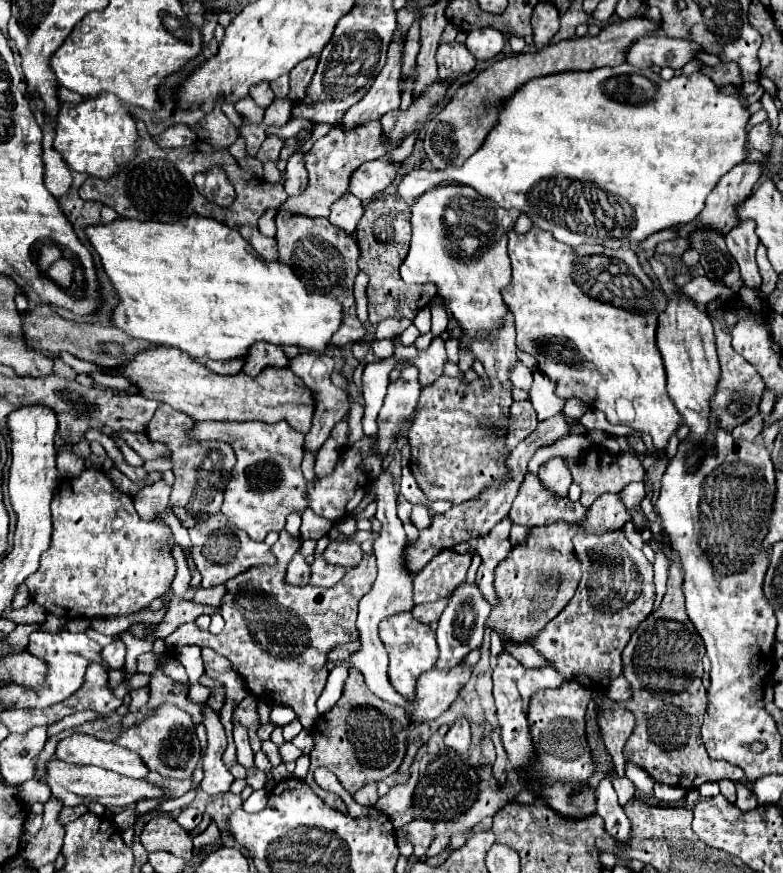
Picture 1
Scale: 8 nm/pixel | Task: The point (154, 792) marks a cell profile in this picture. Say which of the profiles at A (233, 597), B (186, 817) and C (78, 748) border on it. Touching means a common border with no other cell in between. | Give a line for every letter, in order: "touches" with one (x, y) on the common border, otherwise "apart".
A: apart
B: apart
C: touches (100, 767)

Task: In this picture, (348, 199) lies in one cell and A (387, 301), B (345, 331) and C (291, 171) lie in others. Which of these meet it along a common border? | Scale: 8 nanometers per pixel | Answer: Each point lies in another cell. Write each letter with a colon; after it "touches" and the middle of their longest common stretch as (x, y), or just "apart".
A: touches (360, 218)
B: touches (337, 227)
C: apart

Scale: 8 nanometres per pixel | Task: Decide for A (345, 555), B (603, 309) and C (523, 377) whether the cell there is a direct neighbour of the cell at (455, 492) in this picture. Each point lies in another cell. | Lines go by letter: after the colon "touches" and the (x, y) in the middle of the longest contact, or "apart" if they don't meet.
A: apart
B: touches (514, 331)
C: touches (511, 373)

